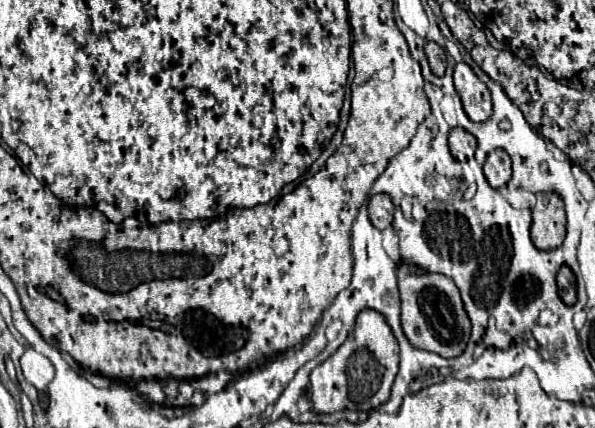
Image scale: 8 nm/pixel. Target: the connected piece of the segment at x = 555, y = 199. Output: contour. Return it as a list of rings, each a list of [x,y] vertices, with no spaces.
[[[549,191],[537,193],[537,203],[533,207],[531,241],[537,249],[557,249],[565,239],[565,203],[563,199]]]

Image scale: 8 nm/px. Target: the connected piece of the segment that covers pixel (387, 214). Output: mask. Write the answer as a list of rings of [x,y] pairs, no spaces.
[[[377,193],[369,199],[369,219],[377,229],[387,229],[393,223],[393,201],[385,193]]]

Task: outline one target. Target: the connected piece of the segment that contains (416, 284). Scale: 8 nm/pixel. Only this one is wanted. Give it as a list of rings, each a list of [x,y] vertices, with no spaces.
[[[405,263],[397,267],[397,279],[401,293],[401,325],[409,343],[415,345],[417,349],[433,351],[441,357],[461,355],[469,341],[471,323],[463,309],[459,289],[455,287],[455,283],[441,273],[429,271],[409,273]]]

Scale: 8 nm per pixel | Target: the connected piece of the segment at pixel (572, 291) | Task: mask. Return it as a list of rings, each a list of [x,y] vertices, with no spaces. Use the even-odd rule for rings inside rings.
[[[563,265],[557,273],[557,287],[565,305],[573,305],[577,301],[577,281],[567,265]]]

